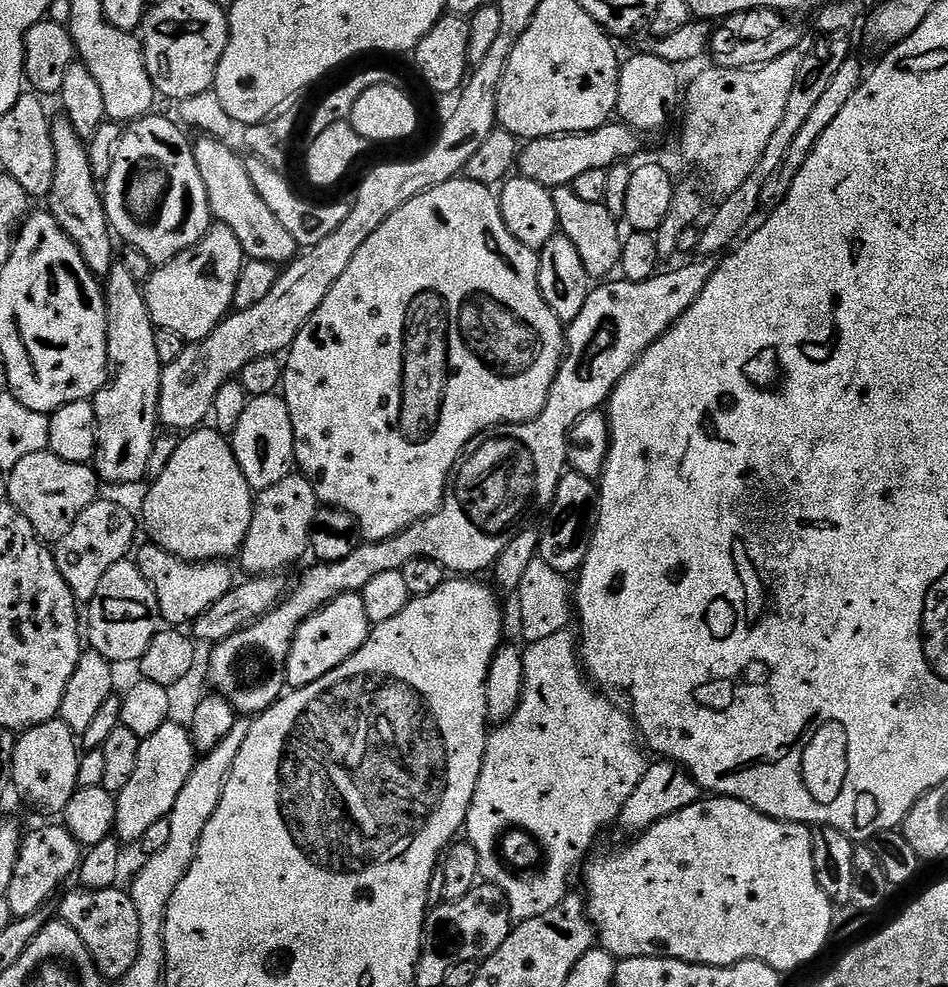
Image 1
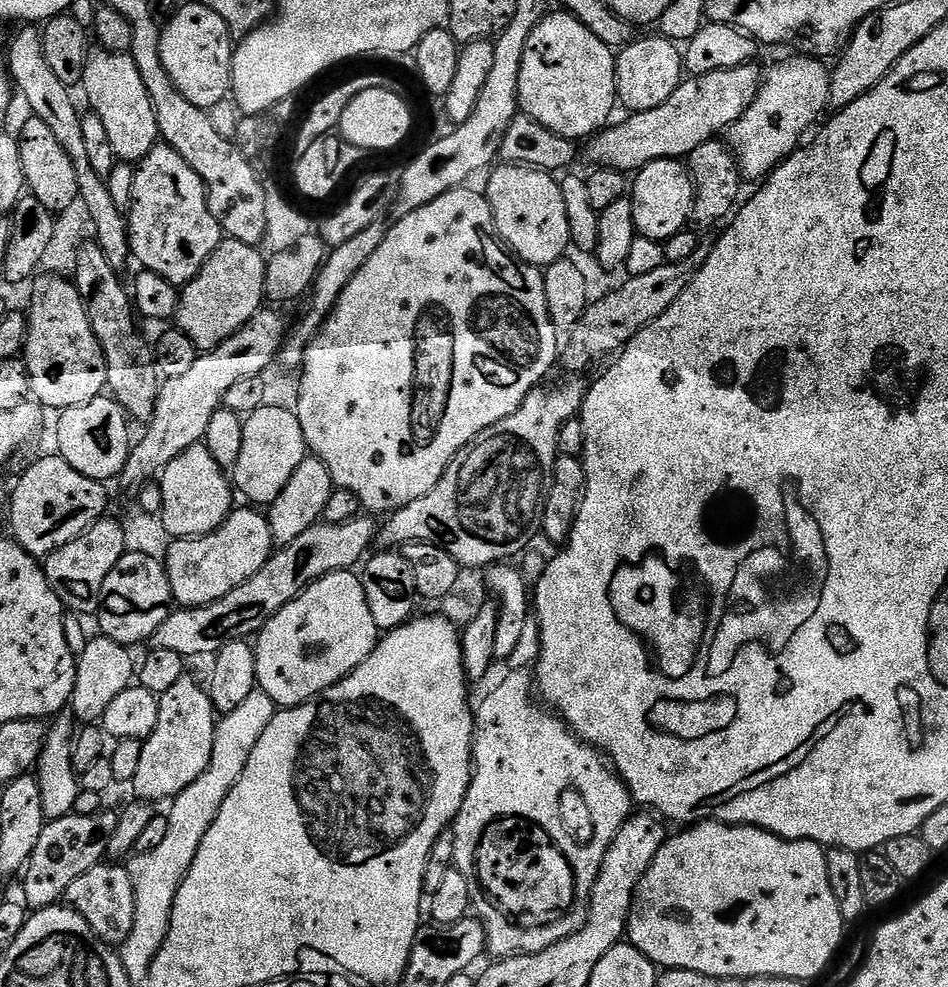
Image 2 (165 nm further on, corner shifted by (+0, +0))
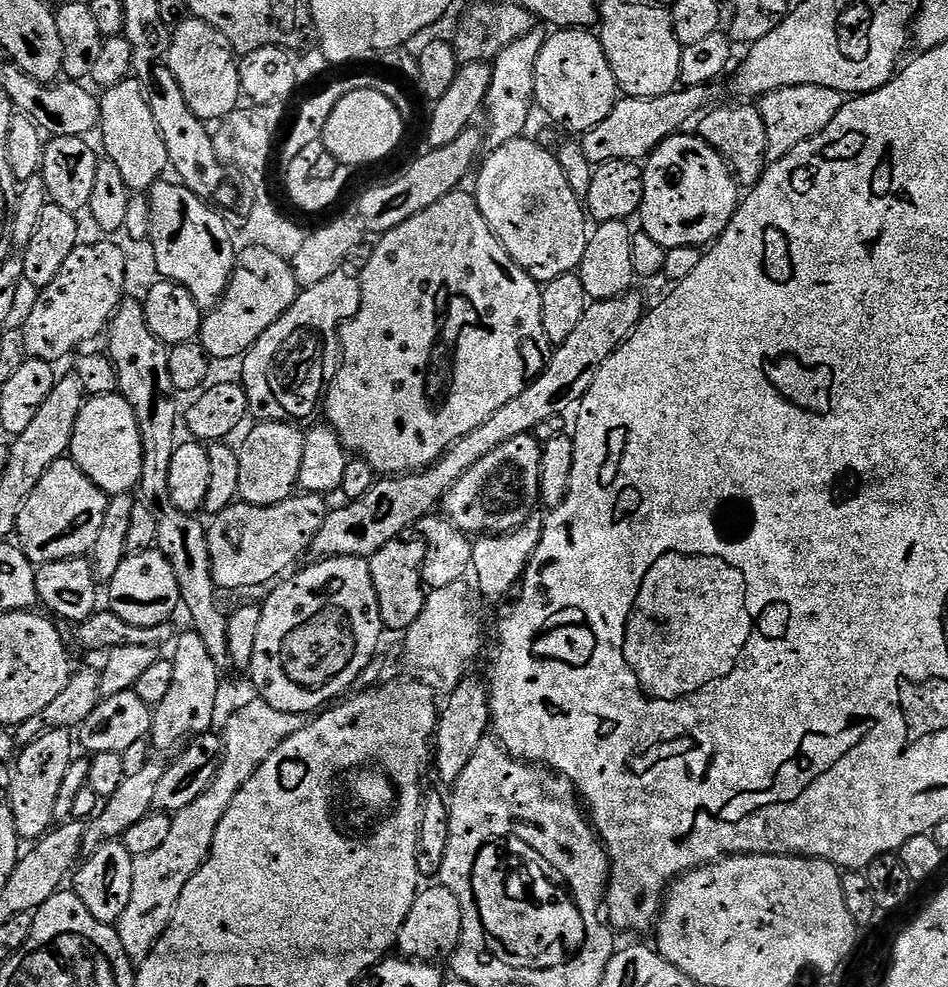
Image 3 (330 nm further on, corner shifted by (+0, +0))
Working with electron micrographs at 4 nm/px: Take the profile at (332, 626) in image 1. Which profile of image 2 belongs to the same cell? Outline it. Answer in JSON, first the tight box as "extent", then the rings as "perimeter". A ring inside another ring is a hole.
{"extent":[254,571,378,710],"perimeter":[[[355,571],[331,572],[322,577],[321,580],[315,580],[313,584],[308,585],[303,592],[298,594],[298,598],[294,598],[294,602],[290,602],[282,610],[278,610],[278,614],[274,614],[266,622],[266,626],[261,628],[254,640],[254,649],[256,653],[256,683],[259,691],[270,694],[270,698],[276,703],[277,709],[283,710],[293,708],[299,704],[305,704],[307,700],[314,700],[317,696],[321,696],[330,686],[334,686],[342,678],[346,678],[353,670],[358,667],[366,657],[368,657],[376,648],[378,639],[378,629],[374,622],[374,614],[370,614],[370,602],[366,602],[366,590],[364,589],[364,581]]]}

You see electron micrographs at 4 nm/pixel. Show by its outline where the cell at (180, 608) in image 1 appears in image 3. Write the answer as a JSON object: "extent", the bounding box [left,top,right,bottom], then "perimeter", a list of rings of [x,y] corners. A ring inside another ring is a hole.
{"extent":[207,494,328,592],"perimeter":[[[293,494],[270,506],[237,502],[211,517],[207,525],[208,545],[212,577],[217,589],[236,592],[239,588],[260,588],[283,577],[283,572],[303,552],[311,549],[318,530],[322,530],[322,522],[326,522],[328,517],[328,502],[323,496]]]}

